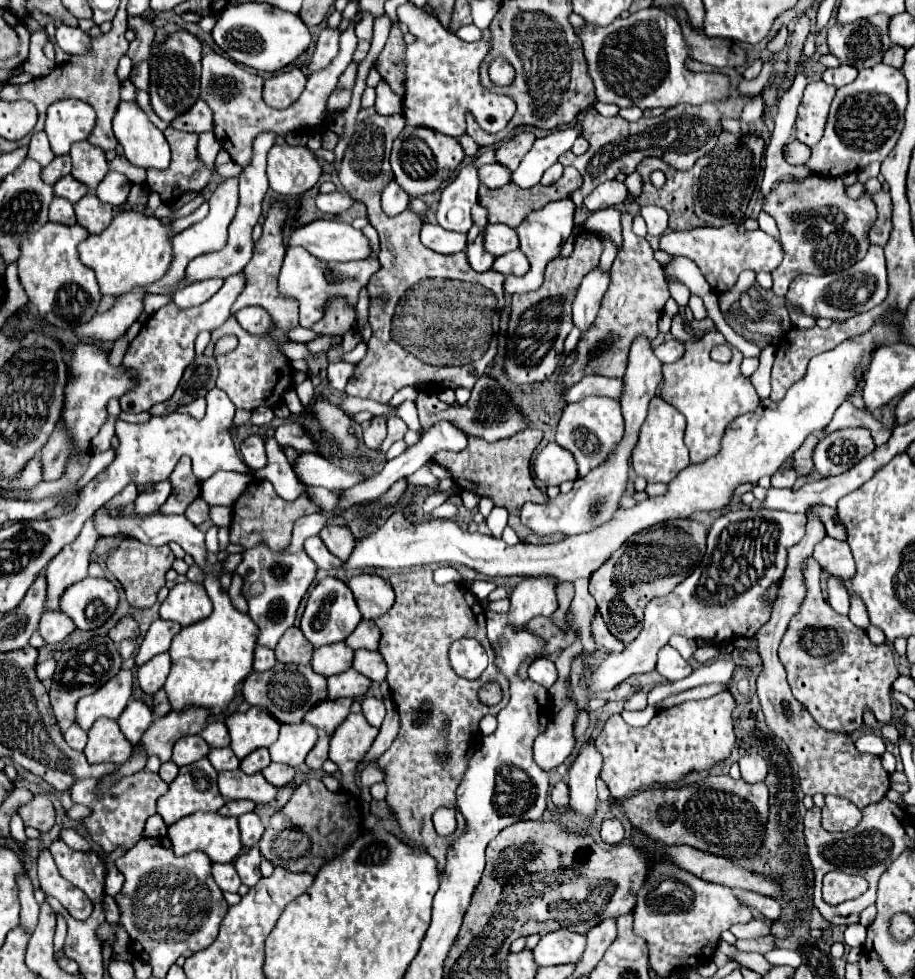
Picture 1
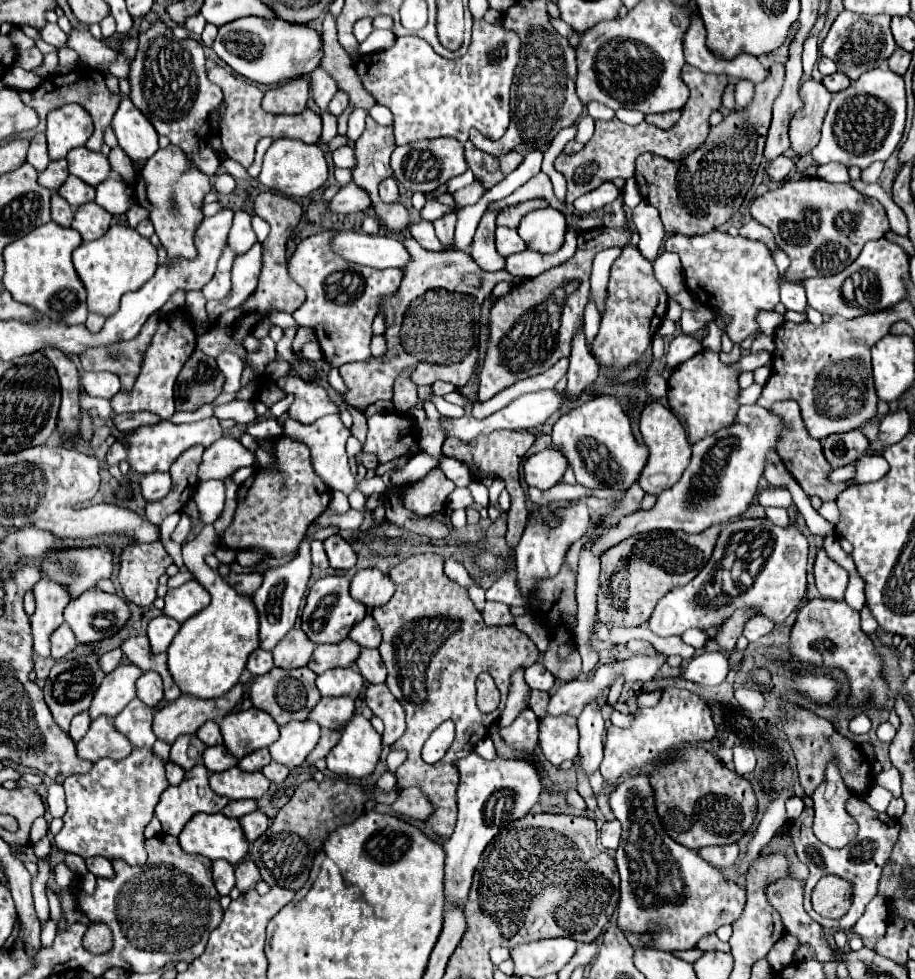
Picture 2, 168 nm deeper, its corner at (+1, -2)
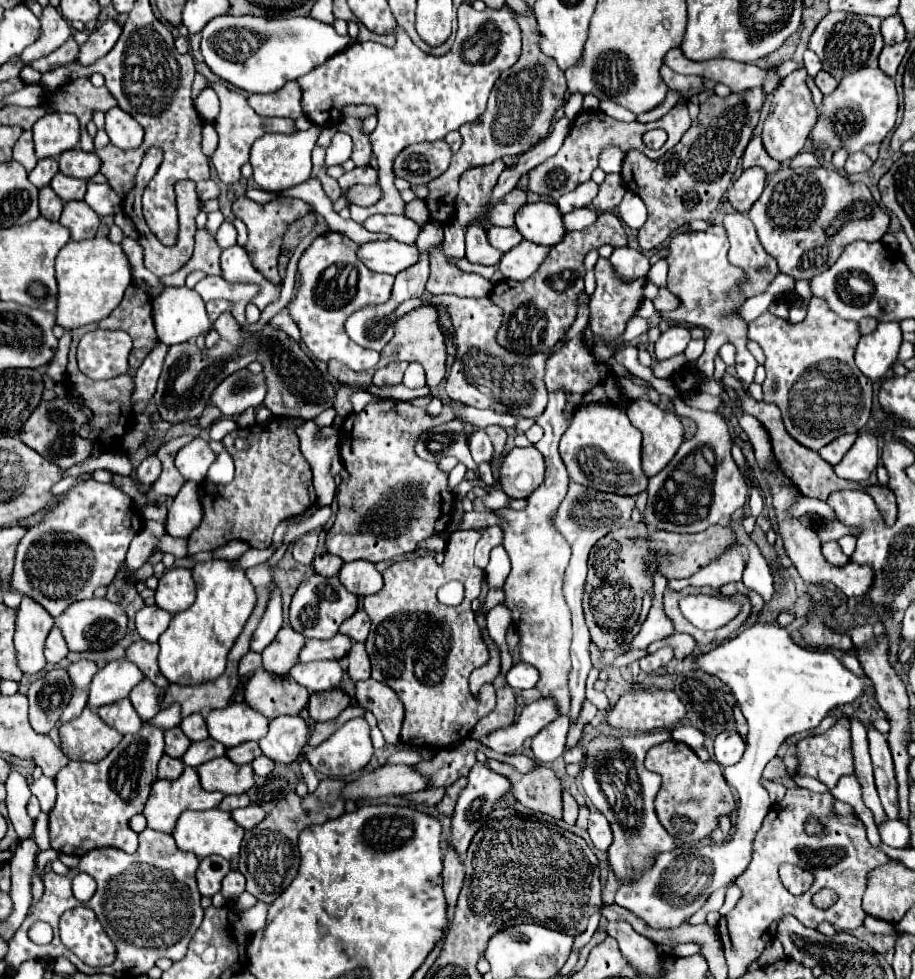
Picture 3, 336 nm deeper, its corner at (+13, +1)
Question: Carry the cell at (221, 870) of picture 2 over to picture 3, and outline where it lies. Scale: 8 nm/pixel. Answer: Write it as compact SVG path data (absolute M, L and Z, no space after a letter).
M210 855L204 857L200 861L200 867L196 871L196 879L198 879L198 889L202 895L212 897L214 893L220 891L220 883L224 879L224 875L230 871L230 863L218 855Z

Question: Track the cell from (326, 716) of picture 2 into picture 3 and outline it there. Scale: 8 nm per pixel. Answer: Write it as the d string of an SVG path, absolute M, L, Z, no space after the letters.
M330 689L330 691L320 691L310 697L308 703L308 713L312 721L332 721L336 719L350 703L350 697L340 691L340 689Z

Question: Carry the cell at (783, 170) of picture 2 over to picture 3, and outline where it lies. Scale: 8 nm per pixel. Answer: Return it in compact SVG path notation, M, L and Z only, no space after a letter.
M750 167L746 171L742 171L742 175L738 179L734 179L734 183L728 189L728 201L742 213L746 213L756 199L762 195L762 189L766 185L766 171L762 171L762 167Z

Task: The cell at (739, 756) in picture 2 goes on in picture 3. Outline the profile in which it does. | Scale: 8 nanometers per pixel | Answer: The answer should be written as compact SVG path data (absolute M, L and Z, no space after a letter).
M722 731L714 739L714 755L722 767L738 763L744 755L744 741L738 731Z

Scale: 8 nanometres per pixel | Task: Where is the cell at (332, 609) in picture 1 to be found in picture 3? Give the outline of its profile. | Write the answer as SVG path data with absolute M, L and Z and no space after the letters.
M310 575L304 579L298 587L298 591L292 597L290 605L290 627L298 633L302 633L306 639L330 639L338 633L338 627L344 619L352 617L358 609L358 597L340 583L340 579L334 577L322 577L322 575Z

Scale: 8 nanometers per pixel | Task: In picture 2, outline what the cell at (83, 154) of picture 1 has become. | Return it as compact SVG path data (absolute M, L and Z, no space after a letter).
M74 148L66 156L70 174L78 176L90 186L98 186L102 180L106 180L112 174L110 162L100 152L90 152L88 148Z

